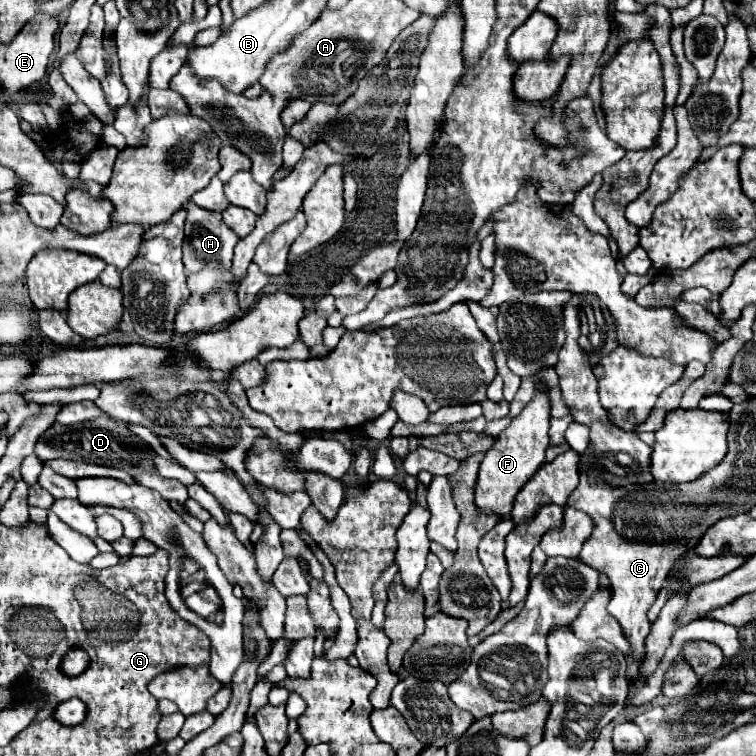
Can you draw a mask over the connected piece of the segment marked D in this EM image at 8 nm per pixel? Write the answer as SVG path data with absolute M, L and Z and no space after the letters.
M102 415L94 421L88 423L78 423L78 425L58 425L50 427L40 441L36 443L36 457L50 461L50 459L78 459L84 463L94 463L94 465L106 465L106 467L118 467L126 469L128 473L136 475L140 469L146 473L154 473L154 461L150 461L150 445L136 437L126 421L112 419L110 415Z

